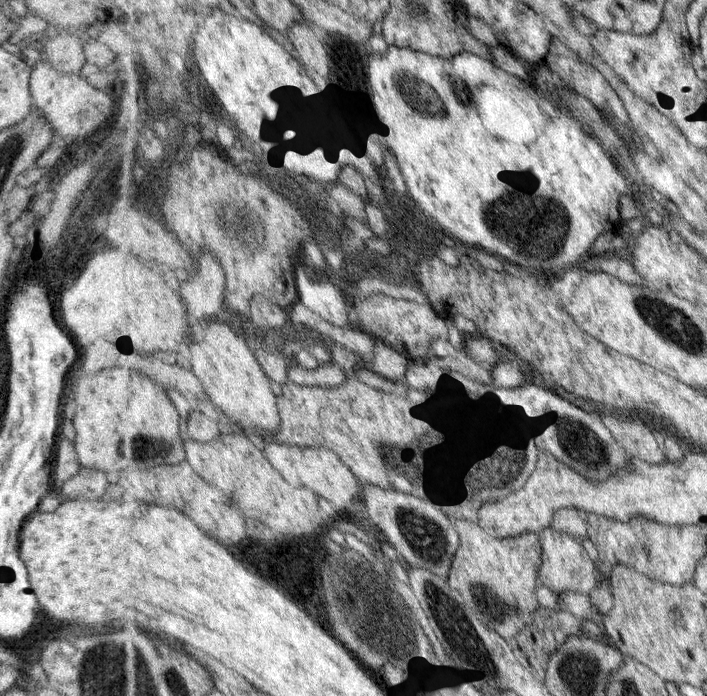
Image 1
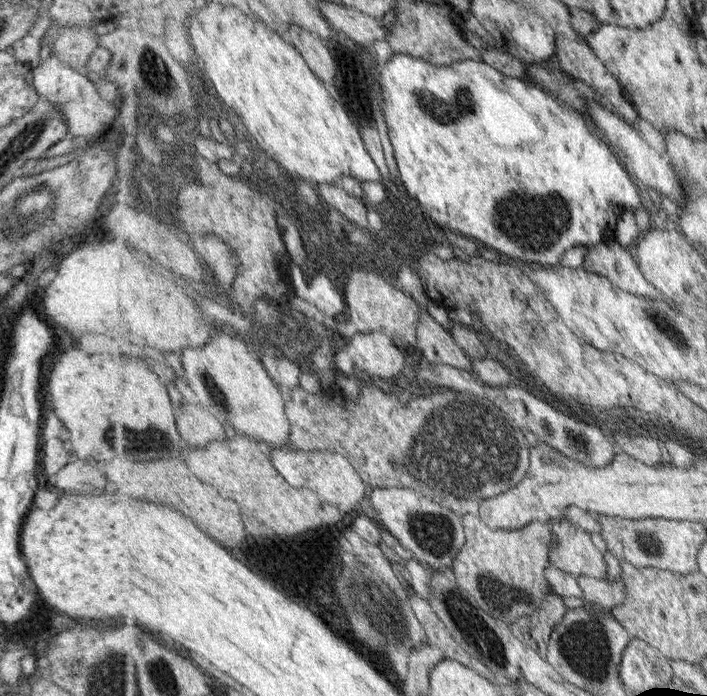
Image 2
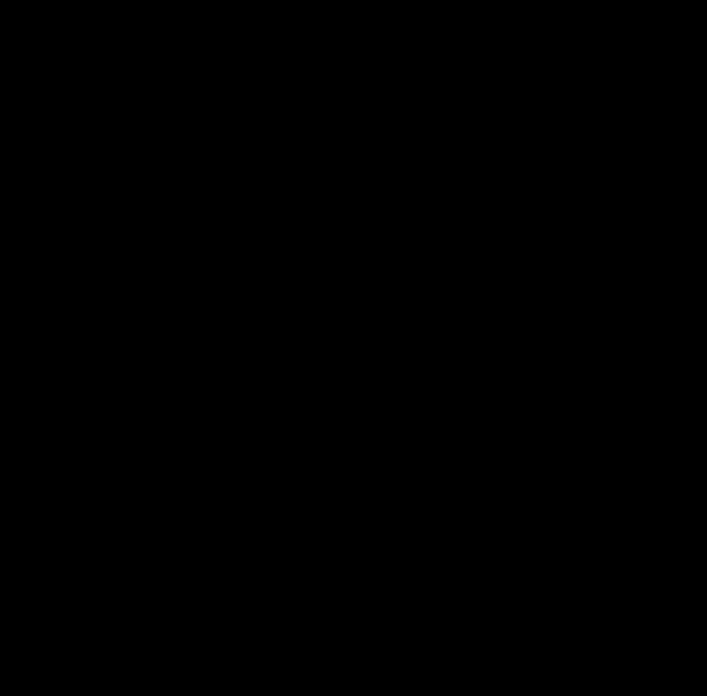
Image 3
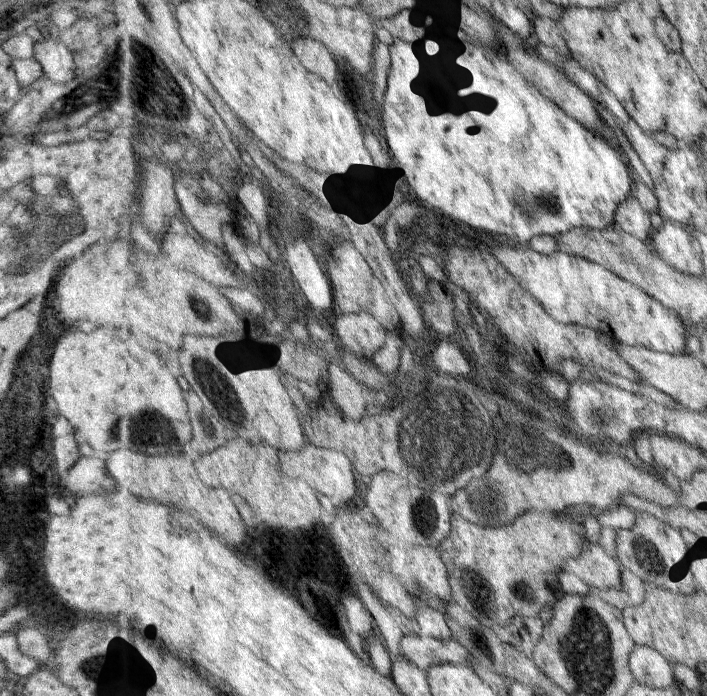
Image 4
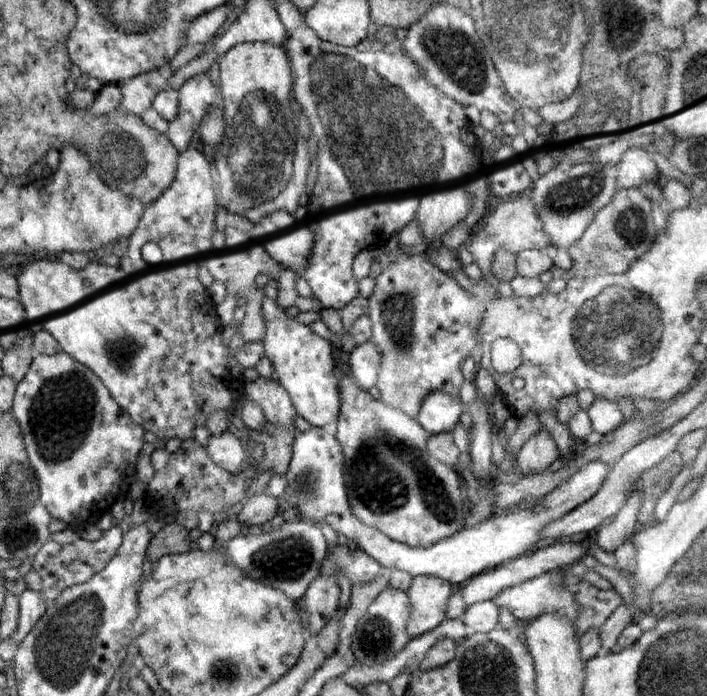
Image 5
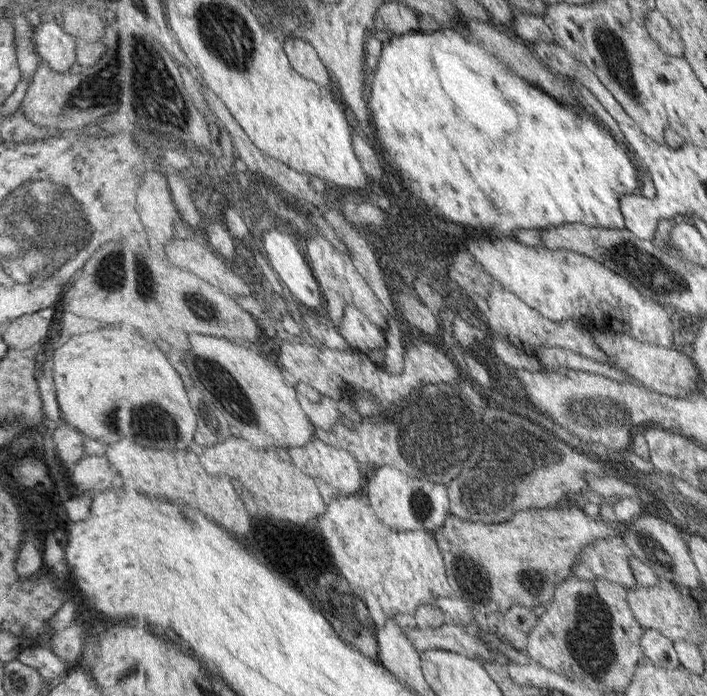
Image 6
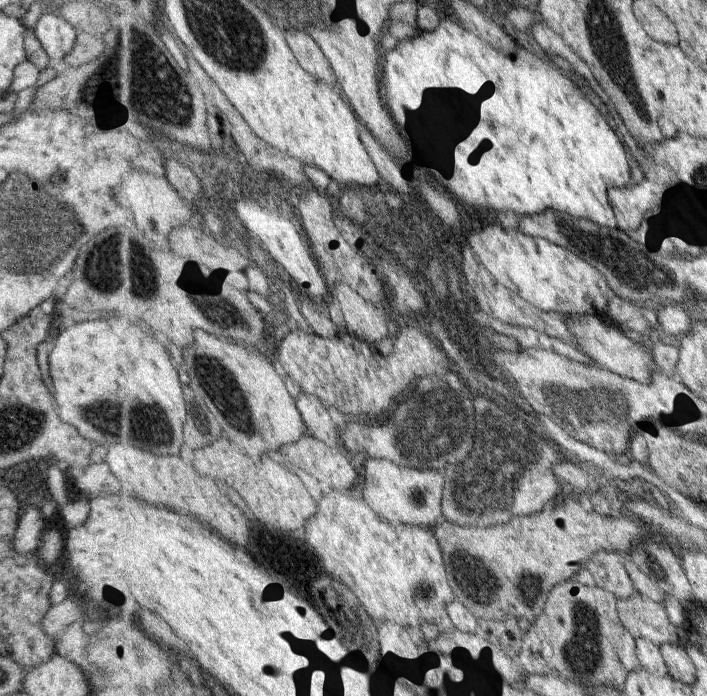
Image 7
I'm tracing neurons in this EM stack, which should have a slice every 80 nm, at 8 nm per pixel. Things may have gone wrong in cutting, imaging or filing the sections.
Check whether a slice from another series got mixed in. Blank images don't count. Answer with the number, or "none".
5

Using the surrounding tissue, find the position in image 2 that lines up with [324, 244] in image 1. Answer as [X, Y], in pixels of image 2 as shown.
[330, 250]

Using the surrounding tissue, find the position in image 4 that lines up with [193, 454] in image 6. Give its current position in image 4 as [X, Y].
[187, 459]

